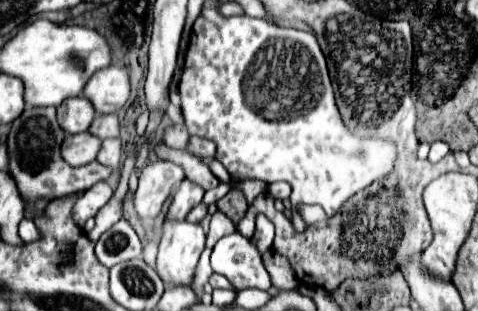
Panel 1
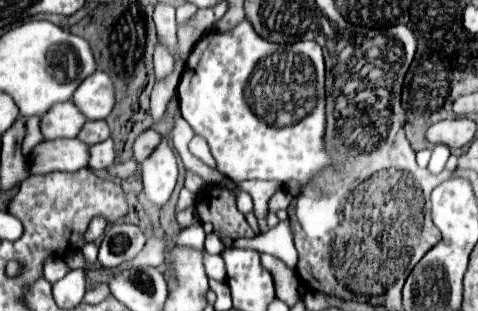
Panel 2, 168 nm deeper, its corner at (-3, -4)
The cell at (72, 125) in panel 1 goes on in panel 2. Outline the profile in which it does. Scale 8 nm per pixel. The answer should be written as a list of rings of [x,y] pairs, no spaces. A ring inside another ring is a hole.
[[[71,102],[55,104],[55,108],[49,108],[47,114],[41,116],[41,132],[45,140],[75,138],[83,124],[85,124],[83,114]]]

